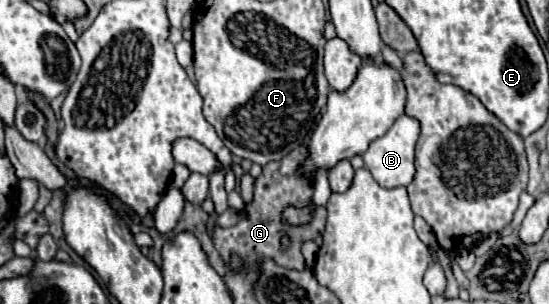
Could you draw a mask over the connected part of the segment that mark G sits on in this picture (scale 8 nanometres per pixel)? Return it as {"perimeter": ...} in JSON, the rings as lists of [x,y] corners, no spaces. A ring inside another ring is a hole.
{"perimeter":[[[295,148],[293,152],[289,152],[289,156],[277,160],[277,162],[265,164],[261,176],[255,180],[253,204],[245,206],[243,218],[239,220],[239,224],[235,224],[231,228],[215,228],[213,242],[225,262],[229,260],[231,254],[239,254],[249,262],[255,262],[261,256],[269,256],[285,268],[295,268],[295,270],[305,268],[305,260],[303,260],[299,248],[301,248],[303,240],[315,240],[315,236],[319,232],[323,232],[325,218],[327,218],[325,208],[315,208],[313,220],[309,224],[305,224],[305,228],[289,228],[291,244],[289,244],[289,248],[281,248],[281,232],[285,232],[285,224],[281,224],[281,212],[289,204],[293,204],[293,208],[305,208],[305,204],[311,204],[311,194],[313,194],[311,182],[307,178],[299,178],[295,174],[297,166],[303,162],[305,156],[307,156],[305,148]]]}

